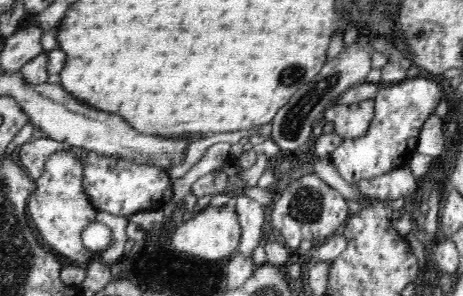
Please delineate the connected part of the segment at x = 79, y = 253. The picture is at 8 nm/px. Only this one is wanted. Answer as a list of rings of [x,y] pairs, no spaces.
[[[70,151],[50,154],[44,172],[35,181],[36,188],[27,200],[27,214],[35,233],[48,250],[56,256],[76,262],[75,266],[86,268],[88,262],[100,256],[82,243],[82,232],[95,221],[96,210],[84,192],[83,162],[77,153]]]

